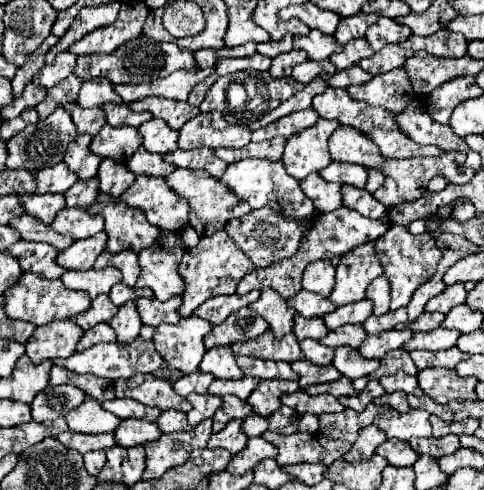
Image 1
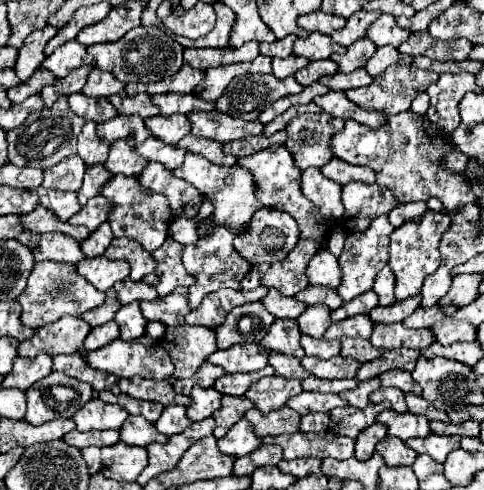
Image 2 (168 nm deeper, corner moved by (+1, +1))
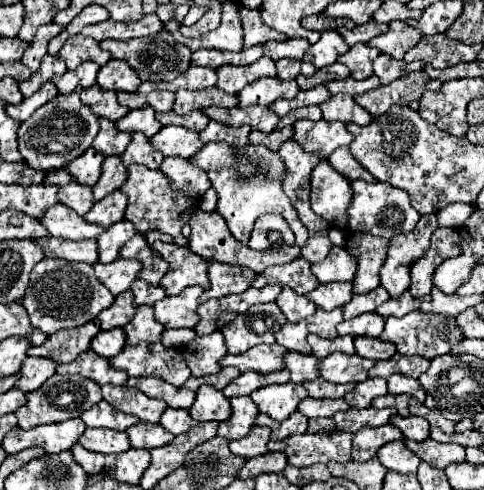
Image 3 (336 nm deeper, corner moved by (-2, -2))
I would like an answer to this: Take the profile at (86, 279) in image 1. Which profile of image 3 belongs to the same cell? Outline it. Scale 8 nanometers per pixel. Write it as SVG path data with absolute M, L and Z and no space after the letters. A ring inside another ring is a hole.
M115 259L113 263L95 263L95 277L113 293L119 295L129 289L131 281L137 277L141 263L137 259Z

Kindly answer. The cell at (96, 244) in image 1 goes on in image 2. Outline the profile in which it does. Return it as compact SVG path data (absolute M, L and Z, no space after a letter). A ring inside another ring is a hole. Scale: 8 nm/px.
M104 222L98 230L94 230L84 242L82 242L82 252L86 256L102 256L104 250L110 246L110 242L114 240L112 236L112 228L108 222Z

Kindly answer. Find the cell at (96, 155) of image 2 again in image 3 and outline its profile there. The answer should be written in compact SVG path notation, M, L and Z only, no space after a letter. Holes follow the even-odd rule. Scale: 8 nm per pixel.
M99 119L99 125L101 125L101 129L99 129L97 137L93 139L95 151L99 151L105 157L121 155L125 151L125 147L127 147L129 133L115 131L115 123L109 121L109 119Z

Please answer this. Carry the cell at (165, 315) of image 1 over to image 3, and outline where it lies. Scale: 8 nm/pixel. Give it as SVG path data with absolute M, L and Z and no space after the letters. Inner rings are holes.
M187 287L177 297L165 297L155 303L155 319L171 329L171 327L195 327L197 323L197 299L203 293L201 287Z

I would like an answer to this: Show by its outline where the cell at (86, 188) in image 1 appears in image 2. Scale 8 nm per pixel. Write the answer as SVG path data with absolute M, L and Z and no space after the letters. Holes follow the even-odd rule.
M92 166L92 168L86 168L86 174L84 174L84 182L82 182L82 188L78 190L78 202L84 206L90 198L98 196L100 194L100 188L112 180L112 174L102 166Z

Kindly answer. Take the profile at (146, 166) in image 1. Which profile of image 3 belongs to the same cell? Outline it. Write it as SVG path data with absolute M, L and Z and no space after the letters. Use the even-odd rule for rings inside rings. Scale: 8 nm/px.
M167 125L155 137L151 137L151 145L157 151L161 151L165 157L167 155L191 157L203 147L197 133L191 133L183 127L175 127L175 125Z

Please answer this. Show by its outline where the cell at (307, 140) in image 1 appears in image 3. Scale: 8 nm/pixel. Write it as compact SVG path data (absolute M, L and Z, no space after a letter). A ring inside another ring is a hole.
M295 121L293 129L293 141L303 151L317 153L321 159L327 159L335 149L347 147L353 141L353 135L341 121Z

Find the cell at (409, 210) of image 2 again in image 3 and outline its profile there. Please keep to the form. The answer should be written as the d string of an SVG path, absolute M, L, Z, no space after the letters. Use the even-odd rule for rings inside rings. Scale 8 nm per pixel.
M423 215L413 231L399 233L391 239L387 261L381 267L381 285L387 289L391 299L397 299L407 291L409 265L427 251L429 237L437 227L435 215Z

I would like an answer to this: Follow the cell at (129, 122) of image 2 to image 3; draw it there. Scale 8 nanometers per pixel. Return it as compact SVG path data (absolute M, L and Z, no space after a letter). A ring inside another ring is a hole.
M143 107L143 109L133 109L125 117L115 121L115 127L117 131L123 131L123 133L139 131L147 139L151 139L161 129L161 123L155 119L155 111L151 111L151 107Z

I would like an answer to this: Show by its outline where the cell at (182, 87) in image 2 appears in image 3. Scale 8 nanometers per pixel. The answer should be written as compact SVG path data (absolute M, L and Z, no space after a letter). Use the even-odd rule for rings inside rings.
M191 65L183 75L179 75L179 79L175 79L171 83L141 83L137 91L139 93L151 93L151 91L157 91L157 89L167 89L167 91L179 91L179 89L199 91L199 89L213 87L215 83L217 83L215 69Z

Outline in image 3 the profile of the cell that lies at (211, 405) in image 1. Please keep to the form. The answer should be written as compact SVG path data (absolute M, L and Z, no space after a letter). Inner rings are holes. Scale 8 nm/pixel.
M203 385L197 391L197 399L189 413L195 421L227 421L231 415L231 405L219 389Z

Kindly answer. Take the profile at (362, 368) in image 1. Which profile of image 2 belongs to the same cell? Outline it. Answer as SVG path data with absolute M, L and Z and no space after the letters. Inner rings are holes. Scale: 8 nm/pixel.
M344 338L342 340L340 356L344 356L344 358L356 358L358 362L364 364L364 362L376 360L380 354L382 354L382 350L374 348L370 344L370 340L364 340L364 338Z

